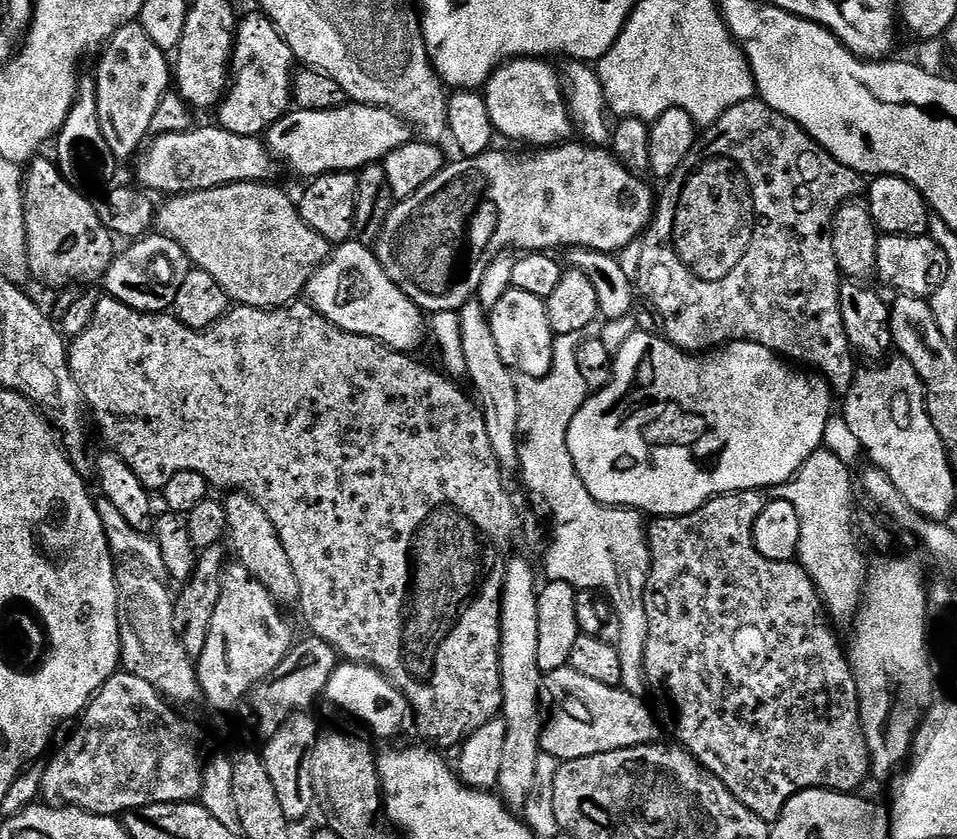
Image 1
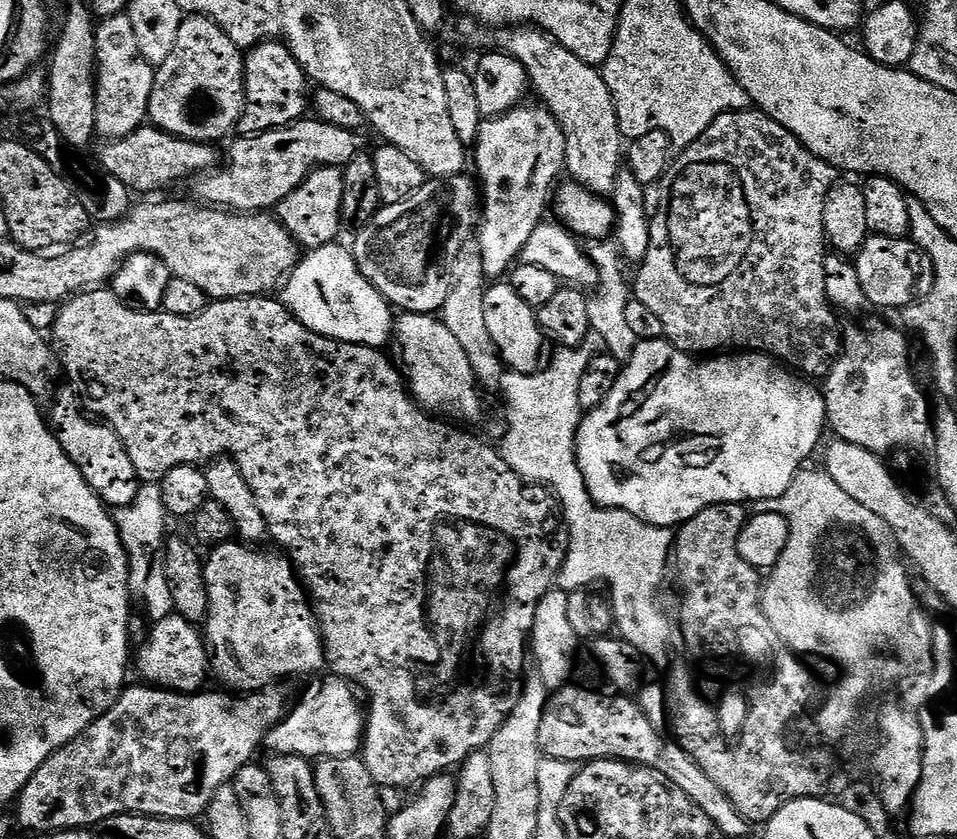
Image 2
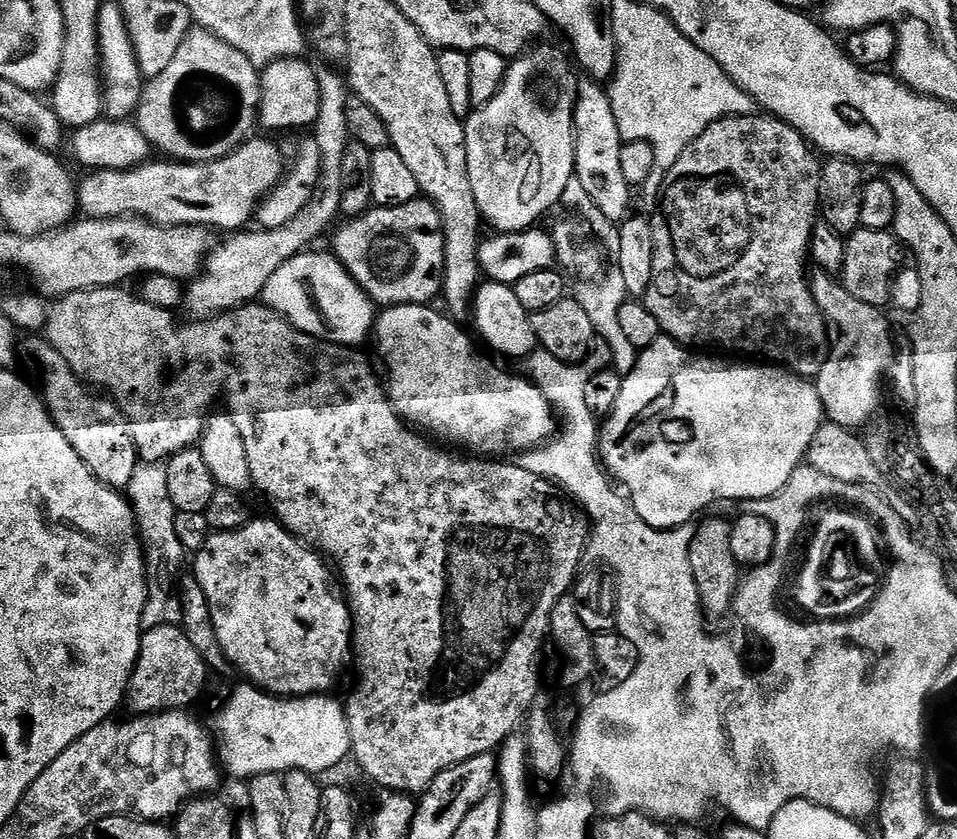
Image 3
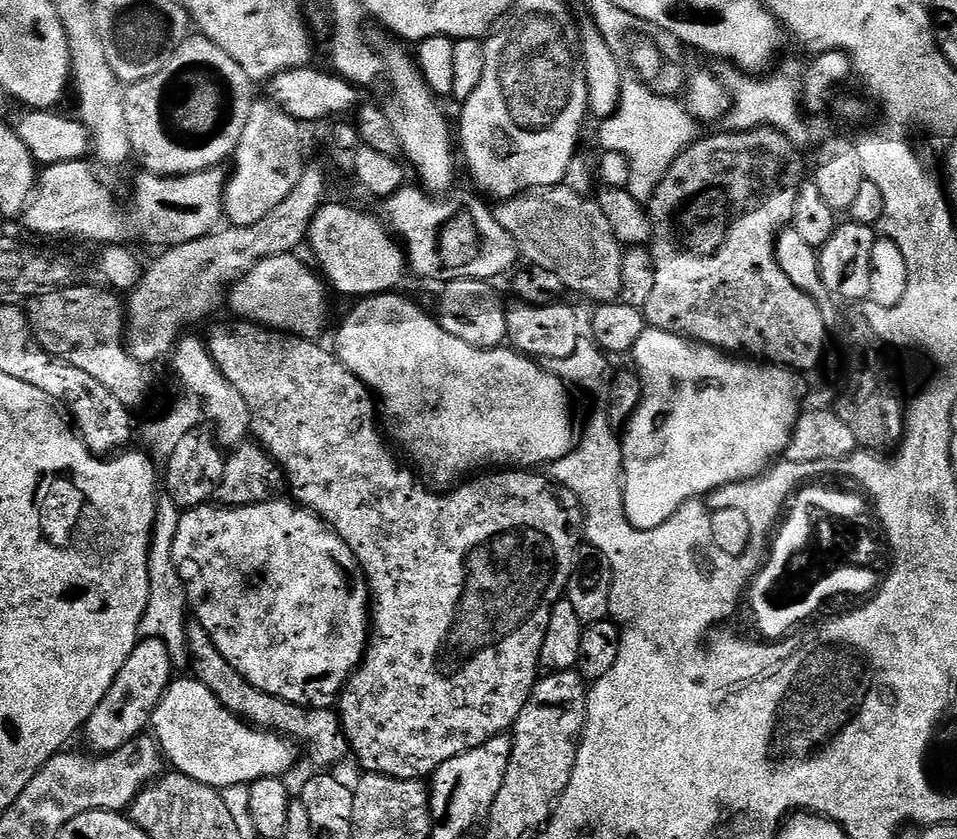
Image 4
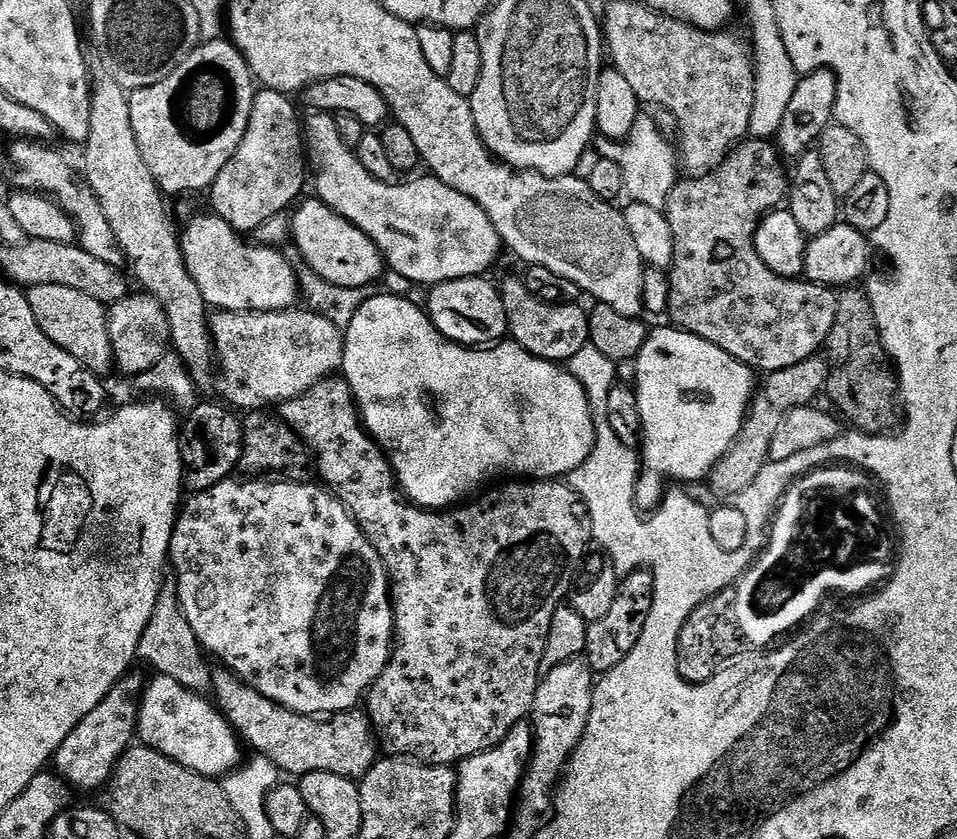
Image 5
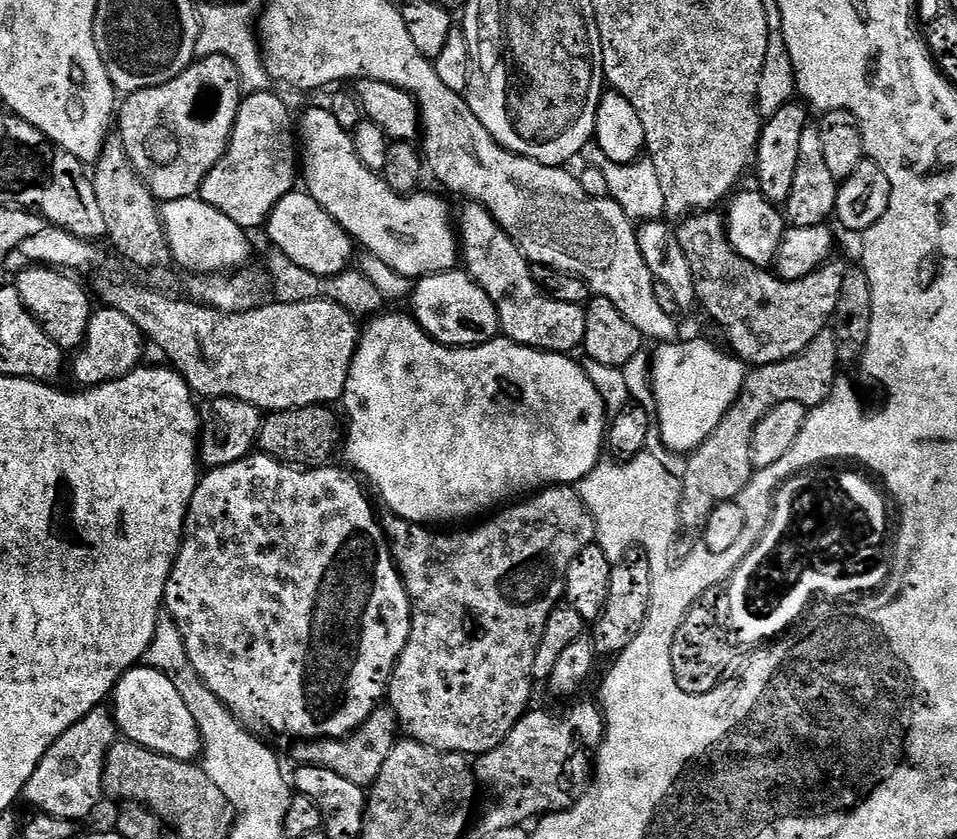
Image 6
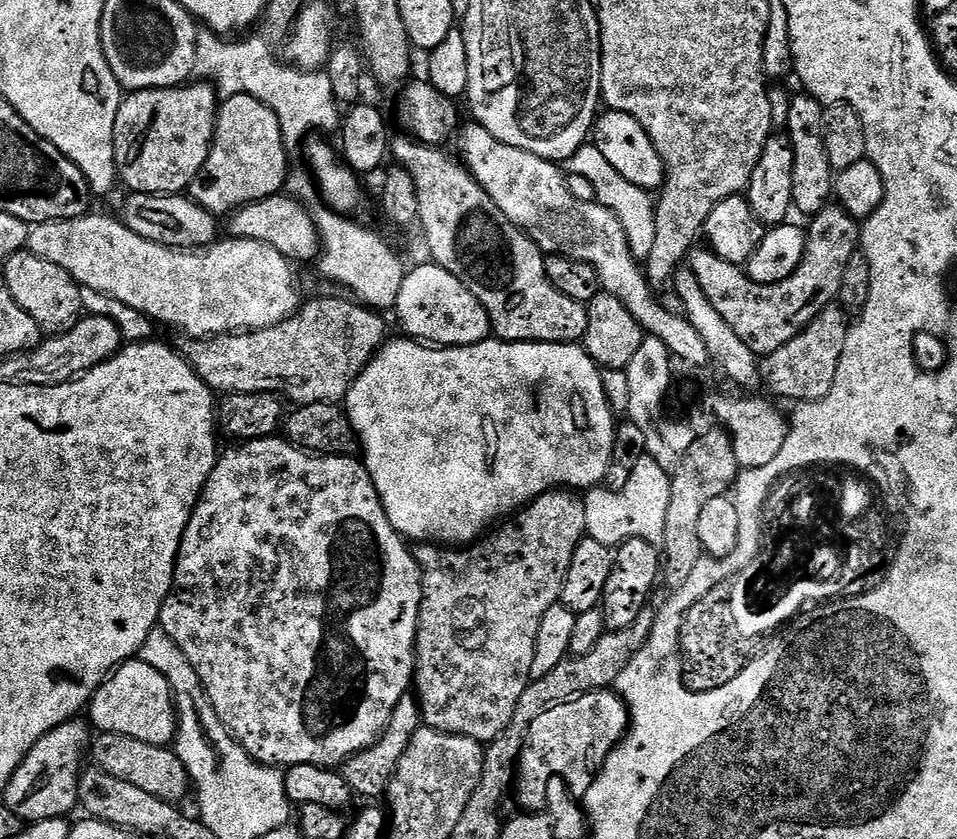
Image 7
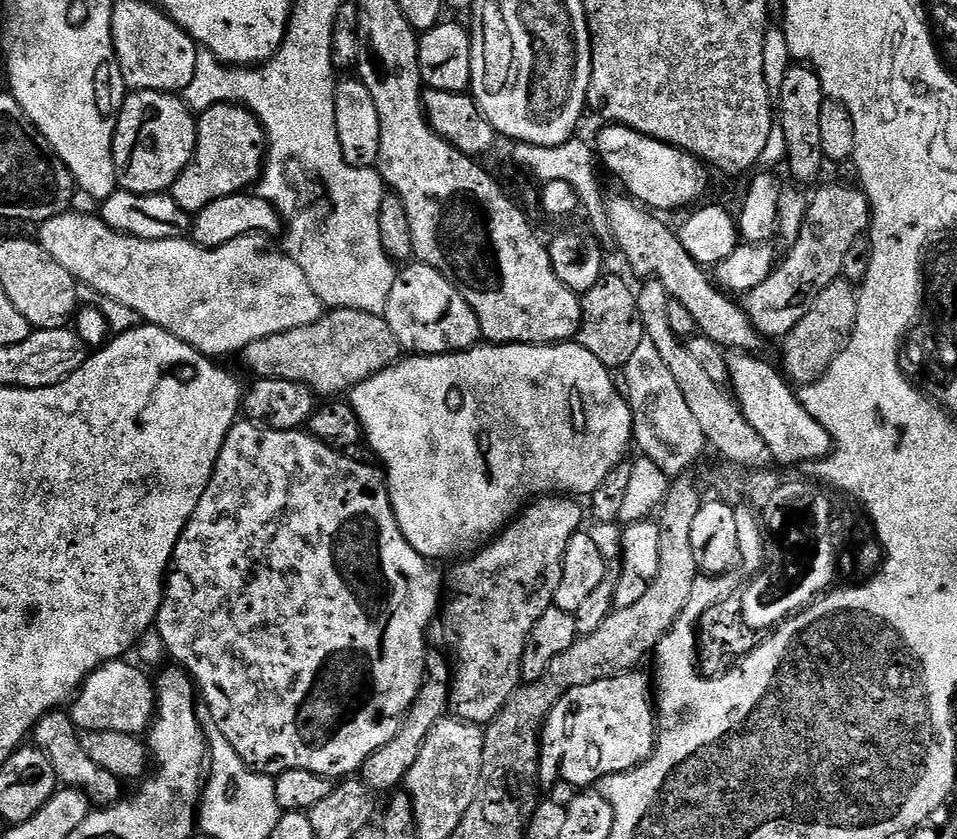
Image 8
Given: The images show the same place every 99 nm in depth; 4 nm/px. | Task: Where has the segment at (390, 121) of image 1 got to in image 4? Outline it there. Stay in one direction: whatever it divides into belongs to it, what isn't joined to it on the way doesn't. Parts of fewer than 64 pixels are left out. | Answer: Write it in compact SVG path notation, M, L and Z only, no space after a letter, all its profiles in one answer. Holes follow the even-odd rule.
M87 159L75 160L74 162L62 162L61 164L50 164L43 169L43 172L39 175L38 185L35 187L36 197L27 201L24 209L24 215L22 217L22 223L29 228L36 236L69 236L72 240L93 240L94 243L100 244L99 246L120 246L125 242L132 242L137 236L138 239L148 239L152 244L164 244L168 248L176 248L179 244L185 244L186 242L194 242L198 238L203 236L211 236L213 232L217 231L221 227L222 221L225 219L224 210L224 191L226 189L226 174L224 178L223 167L210 168L207 172L195 172L190 176L156 176L153 172L144 170L141 171L141 176L136 180L136 186L132 194L134 198L134 204L129 208L128 212L122 205L116 204L116 196L112 193L112 188L106 181L100 177L101 169L97 167L95 163L88 164Z

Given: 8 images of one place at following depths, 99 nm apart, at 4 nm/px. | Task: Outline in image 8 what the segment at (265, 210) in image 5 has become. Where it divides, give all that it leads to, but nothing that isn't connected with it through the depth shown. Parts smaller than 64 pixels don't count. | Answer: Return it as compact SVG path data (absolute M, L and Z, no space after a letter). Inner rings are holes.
M215 104L206 111L199 113L196 128L196 152L192 161L182 170L179 178L172 183L170 194L178 202L180 208L189 214L195 214L210 202L218 202L218 198L235 196L257 183L260 174L264 170L264 162L268 151L268 135L264 133L264 127L260 124L259 118L250 111L238 104Z

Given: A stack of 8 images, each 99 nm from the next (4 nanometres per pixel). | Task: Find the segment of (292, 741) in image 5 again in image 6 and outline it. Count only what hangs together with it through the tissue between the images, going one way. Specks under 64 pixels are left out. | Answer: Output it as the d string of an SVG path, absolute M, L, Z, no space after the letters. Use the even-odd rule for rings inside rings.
M387 706L375 708L358 726L343 740L306 740L293 743L292 756L300 766L322 766L326 770L334 770L342 778L354 782L354 786L365 790L372 787L372 783L382 774L382 765L386 758L390 758L390 750L394 750L397 740L401 739L400 723L394 710Z

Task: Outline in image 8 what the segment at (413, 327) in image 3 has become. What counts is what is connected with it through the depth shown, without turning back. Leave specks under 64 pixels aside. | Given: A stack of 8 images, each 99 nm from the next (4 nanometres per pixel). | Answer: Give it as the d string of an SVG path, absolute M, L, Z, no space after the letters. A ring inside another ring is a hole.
M491 342L477 343L474 348L466 348L463 352L444 352L441 356L426 356L423 354L408 354L403 358L391 364L386 370L382 370L378 374L374 374L374 378L370 378L366 382L362 382L350 393L350 403L353 410L356 411L356 417L360 419L360 426L363 435L372 446L373 450L380 455L379 463L382 465L383 471L386 473L388 481L388 491L392 494L392 505L396 511L396 517L400 523L400 529L404 532L404 536L414 546L414 550L418 550L418 554L422 554L426 560L433 562L441 562L447 556L456 556L452 558L464 558L469 554L475 553L477 550L485 547L497 534L504 531L513 520L516 519L518 513L525 507L529 498L540 498L545 494L575 494L577 497L591 497L602 486L604 479L611 474L618 465L625 463L629 446L633 443L633 417L632 409L629 401L626 399L625 393L612 381L613 373L605 364L602 363L590 349L585 348L579 342L565 342L563 344L493 344Z

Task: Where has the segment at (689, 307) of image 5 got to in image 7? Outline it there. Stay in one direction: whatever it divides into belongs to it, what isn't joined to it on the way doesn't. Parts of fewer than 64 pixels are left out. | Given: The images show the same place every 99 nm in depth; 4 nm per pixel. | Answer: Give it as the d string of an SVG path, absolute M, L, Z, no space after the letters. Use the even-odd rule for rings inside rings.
M842 207L825 208L811 217L809 224L812 225L806 228L808 241L798 270L777 284L755 284L741 265L726 262L707 246L697 247L687 257L687 267L692 269L694 278L698 278L706 298L710 298L710 306L726 318L730 330L734 330L758 358L786 346L790 338L797 336L823 308L839 297L842 274L846 274L850 258L860 248L861 225Z

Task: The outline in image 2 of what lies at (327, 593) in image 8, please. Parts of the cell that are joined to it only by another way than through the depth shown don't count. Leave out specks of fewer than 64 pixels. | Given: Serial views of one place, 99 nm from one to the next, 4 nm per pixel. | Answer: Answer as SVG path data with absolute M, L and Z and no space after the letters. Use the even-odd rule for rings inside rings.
M229 542L226 544L215 545L211 549L212 552L207 553L204 560L204 577L206 578L206 586L208 587L208 618L206 621L206 643L210 649L210 668L216 676L221 680L225 689L231 690L236 694L247 694L250 692L258 692L261 688L270 686L277 682L287 681L288 676L304 676L307 672L316 672L326 664L324 654L324 637L320 635L320 625L316 617L315 611L310 603L310 597L301 581L297 579L298 573L292 567L291 560L287 555L276 552L263 552L260 546L253 546L248 542Z

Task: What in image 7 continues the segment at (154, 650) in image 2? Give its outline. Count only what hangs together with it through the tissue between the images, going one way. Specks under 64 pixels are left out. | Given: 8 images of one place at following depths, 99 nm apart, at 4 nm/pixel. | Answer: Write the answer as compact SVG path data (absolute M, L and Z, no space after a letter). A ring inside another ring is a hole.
M73 718L62 726L50 730L50 734L46 734L39 740L30 750L30 754L26 754L26 758L20 763L18 770L14 770L6 790L2 793L2 802L10 810L14 810L14 814L18 814L18 818L22 818L25 822L59 820L67 817L69 815L67 812L77 811L80 803L80 774L85 767L84 756L86 760L86 753L94 739L93 729L85 721L84 725L82 721L83 719Z

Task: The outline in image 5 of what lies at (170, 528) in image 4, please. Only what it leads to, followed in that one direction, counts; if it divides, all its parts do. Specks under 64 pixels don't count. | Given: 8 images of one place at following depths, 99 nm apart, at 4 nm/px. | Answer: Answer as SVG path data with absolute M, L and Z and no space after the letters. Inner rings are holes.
M165 579L162 590L158 594L158 602L154 606L154 614L142 634L142 642L138 642L136 660L149 664L153 673L174 678L186 690L208 694L212 691L213 665L209 657L200 647L194 630L190 630L190 622L186 622L184 611L180 605L180 596L176 593L175 579Z

